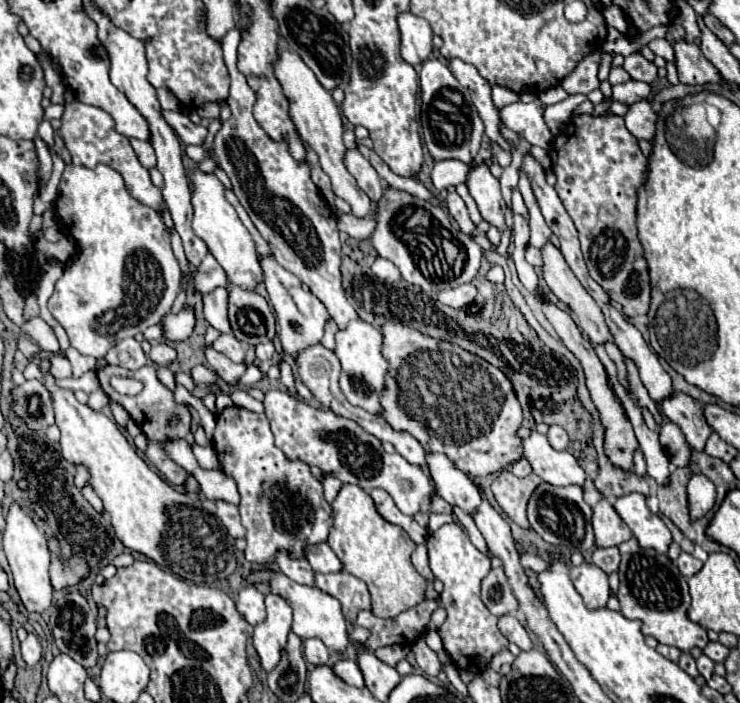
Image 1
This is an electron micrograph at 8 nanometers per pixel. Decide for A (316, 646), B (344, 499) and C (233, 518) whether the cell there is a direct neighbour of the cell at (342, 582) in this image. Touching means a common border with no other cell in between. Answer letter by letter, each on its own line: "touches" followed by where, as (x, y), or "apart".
A: apart
B: touches (364, 582)
C: apart

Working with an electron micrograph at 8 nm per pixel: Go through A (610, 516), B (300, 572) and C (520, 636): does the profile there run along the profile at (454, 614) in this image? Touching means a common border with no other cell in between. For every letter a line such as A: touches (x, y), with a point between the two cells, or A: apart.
A: apart
B: apart
C: touches (501, 631)

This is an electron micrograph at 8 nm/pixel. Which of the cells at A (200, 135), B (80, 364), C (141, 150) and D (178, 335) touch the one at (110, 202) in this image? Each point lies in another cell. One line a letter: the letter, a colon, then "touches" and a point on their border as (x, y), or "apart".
A: apart
B: touches (85, 355)
C: apart
D: touches (161, 317)

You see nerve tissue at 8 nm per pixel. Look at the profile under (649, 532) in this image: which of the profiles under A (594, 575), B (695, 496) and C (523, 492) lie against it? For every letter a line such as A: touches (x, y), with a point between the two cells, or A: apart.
A: apart
B: apart
C: apart

